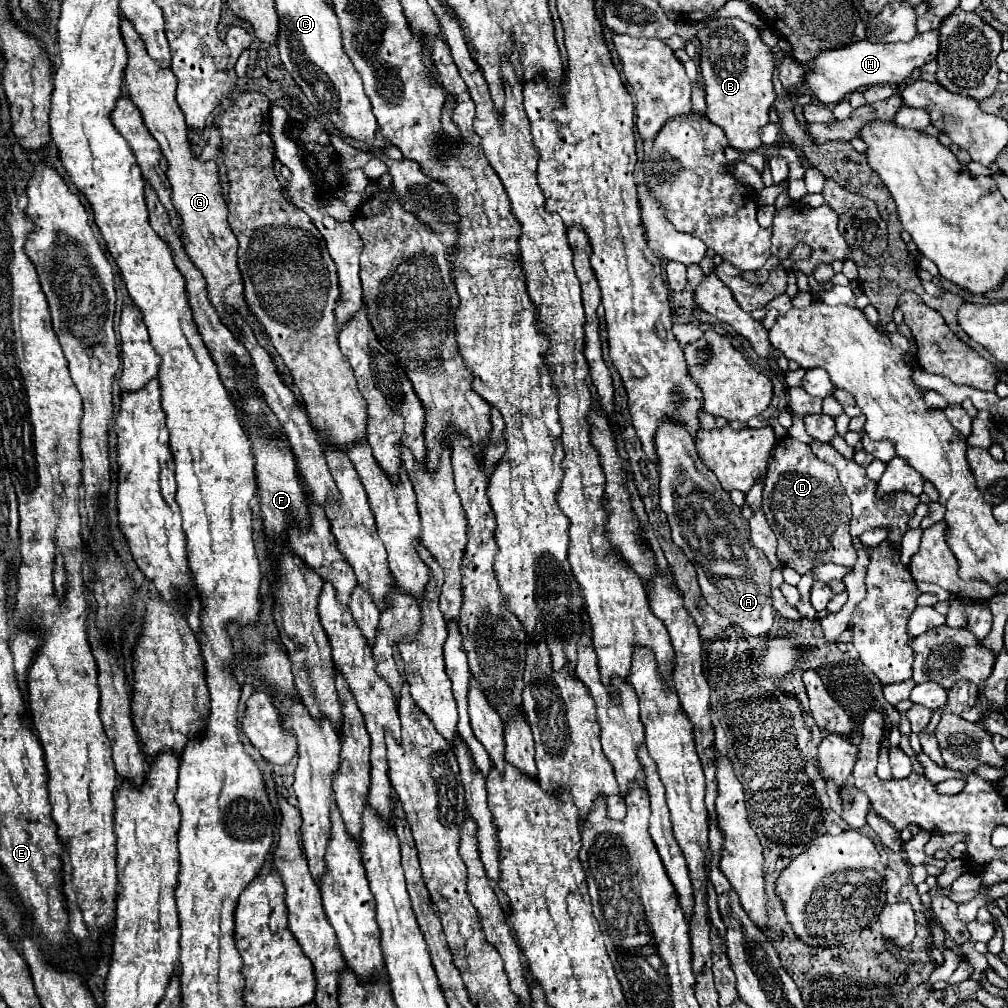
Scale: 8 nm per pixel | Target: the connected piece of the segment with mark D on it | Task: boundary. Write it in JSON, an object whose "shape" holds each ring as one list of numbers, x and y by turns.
{"shape":[[783,437,777,441,775,459,771,459,769,473,765,477,763,511,765,511,765,517,767,517,773,533,779,539,777,557,783,565,795,569,801,575,807,573,809,567,823,565,823,563,839,563,839,565,847,565,847,567,855,565,857,553,853,547,853,539,849,535,851,503,847,501,847,495,843,493,843,487,837,479,837,469,833,465,819,461,811,453,809,445,805,445,793,437]]}

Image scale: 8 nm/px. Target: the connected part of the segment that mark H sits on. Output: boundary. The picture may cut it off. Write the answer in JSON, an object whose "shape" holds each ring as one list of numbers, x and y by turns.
{"shape":[[927,31,917,35,915,39,907,43,869,43,869,41,859,41,851,43,841,49,825,51,819,53,815,59,815,73,805,75,805,83,809,89,815,93,815,97,823,105,837,105,839,101,845,99,845,95,861,89,861,87,871,87,871,85,901,85,905,83,915,69,921,69,925,63,935,61,939,53,939,31]]}

